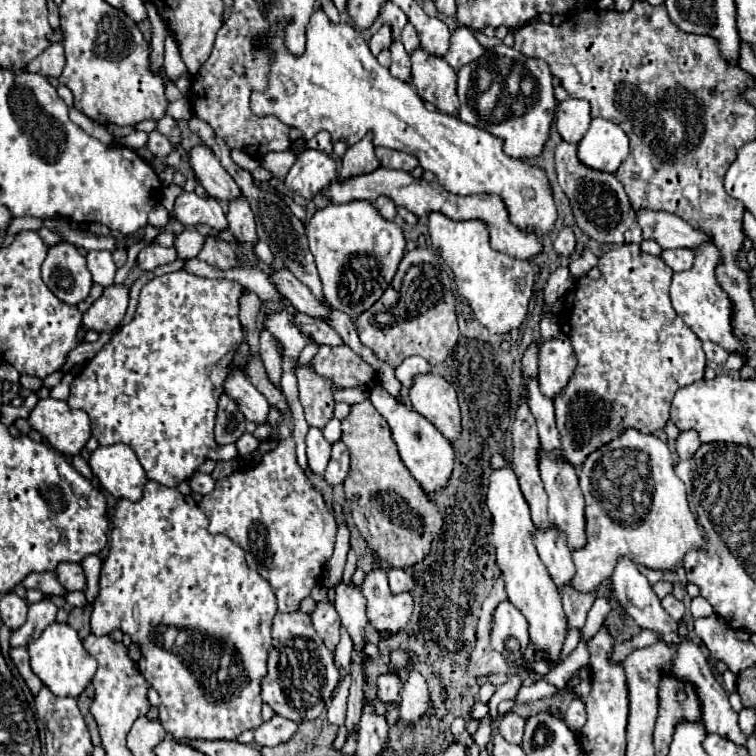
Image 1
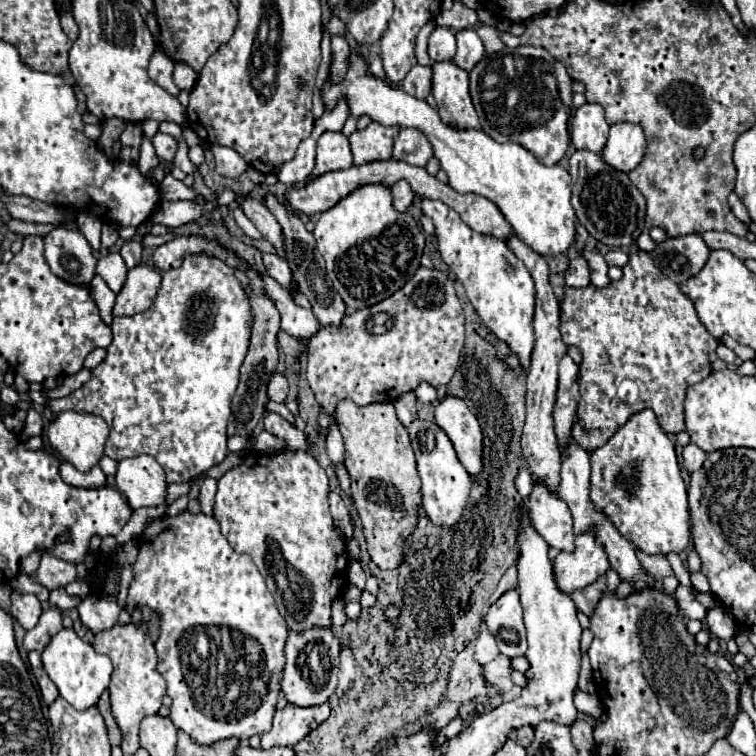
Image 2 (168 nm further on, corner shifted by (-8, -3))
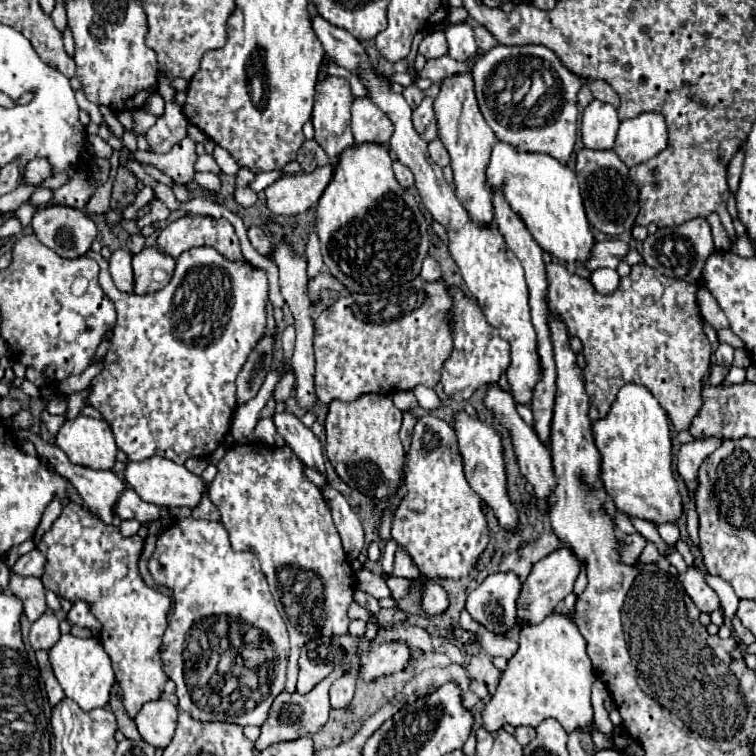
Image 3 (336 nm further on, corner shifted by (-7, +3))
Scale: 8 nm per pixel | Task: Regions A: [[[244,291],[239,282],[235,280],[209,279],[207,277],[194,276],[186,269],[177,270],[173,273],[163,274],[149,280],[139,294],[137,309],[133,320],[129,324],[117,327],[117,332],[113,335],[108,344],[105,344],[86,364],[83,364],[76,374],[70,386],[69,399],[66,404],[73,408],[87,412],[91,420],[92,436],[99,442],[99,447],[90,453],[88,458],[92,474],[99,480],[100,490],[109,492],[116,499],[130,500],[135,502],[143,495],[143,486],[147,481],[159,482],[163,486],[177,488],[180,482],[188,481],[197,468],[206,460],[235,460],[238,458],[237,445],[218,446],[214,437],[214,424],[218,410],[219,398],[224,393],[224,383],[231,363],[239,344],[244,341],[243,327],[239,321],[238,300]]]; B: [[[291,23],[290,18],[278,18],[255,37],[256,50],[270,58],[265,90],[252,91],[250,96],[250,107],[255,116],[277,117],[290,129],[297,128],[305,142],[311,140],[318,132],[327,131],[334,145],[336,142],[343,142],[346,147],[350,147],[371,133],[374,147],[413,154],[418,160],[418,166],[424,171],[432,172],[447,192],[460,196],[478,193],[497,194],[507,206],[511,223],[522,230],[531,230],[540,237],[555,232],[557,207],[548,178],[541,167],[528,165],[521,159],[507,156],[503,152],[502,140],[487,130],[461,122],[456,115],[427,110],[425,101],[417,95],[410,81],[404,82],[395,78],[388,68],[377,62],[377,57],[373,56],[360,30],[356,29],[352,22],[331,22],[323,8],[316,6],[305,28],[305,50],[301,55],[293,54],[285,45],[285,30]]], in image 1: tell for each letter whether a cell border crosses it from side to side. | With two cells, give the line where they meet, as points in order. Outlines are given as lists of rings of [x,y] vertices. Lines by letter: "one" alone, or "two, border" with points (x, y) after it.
A: two, border (100, 445), (110, 442), (124, 442), (136, 456), (148, 480)
B: one

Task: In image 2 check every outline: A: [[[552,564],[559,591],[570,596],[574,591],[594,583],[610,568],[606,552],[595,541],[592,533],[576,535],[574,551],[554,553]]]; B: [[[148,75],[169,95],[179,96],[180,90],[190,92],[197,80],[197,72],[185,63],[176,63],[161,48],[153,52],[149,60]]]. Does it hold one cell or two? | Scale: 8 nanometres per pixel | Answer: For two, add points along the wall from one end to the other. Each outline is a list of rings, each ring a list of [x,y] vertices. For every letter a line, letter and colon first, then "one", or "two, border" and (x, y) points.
A: one
B: two, border (175, 62), (172, 78), (180, 89)

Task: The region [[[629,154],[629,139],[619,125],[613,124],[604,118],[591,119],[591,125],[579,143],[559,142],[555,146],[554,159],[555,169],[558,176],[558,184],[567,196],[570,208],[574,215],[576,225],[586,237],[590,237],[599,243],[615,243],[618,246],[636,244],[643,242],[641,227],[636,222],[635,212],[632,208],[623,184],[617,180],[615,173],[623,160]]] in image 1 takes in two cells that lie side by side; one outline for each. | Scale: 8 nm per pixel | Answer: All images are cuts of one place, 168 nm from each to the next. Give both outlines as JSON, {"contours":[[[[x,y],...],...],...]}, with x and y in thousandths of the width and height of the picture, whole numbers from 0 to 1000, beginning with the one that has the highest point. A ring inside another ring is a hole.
{"contours":[[[[799,156],[782,157],[782,165],[763,189],[763,210],[776,222],[791,228],[812,229],[832,204],[832,184],[819,165]]],[[[747,185],[734,193],[733,210],[738,243],[751,262],[762,298],[775,313],[817,325],[847,324],[851,320],[848,300],[841,294],[841,278],[836,275],[824,243],[816,238],[813,229],[776,222],[763,210],[763,190]]]]}

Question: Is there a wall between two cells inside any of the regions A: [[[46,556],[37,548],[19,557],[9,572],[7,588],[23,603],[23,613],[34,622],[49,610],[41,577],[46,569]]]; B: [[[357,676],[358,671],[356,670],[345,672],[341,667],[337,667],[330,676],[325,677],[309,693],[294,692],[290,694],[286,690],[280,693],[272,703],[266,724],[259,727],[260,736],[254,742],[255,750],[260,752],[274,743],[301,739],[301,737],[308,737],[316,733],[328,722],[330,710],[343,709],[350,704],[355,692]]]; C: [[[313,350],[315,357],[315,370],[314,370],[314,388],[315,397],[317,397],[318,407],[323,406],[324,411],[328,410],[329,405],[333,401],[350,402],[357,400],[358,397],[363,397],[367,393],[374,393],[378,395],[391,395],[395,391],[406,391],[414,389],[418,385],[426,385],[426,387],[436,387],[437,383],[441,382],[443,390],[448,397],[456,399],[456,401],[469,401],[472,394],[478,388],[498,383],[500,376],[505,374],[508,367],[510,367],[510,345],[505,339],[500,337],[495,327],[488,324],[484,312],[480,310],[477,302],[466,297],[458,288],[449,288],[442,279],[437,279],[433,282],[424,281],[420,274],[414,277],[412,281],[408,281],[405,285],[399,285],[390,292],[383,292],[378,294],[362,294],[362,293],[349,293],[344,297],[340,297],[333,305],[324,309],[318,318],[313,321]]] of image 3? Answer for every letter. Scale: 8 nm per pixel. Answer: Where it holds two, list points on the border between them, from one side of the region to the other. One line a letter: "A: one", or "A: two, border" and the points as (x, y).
A: two, border (10, 571), (17, 572), (23, 576), (37, 576), (40, 579)
B: two, border (345, 672), (341, 673), (329, 686), (329, 703), (333, 707)
C: two, border (449, 288), (447, 290), (453, 305), (452, 347), (449, 358), (441, 369), (440, 381)

